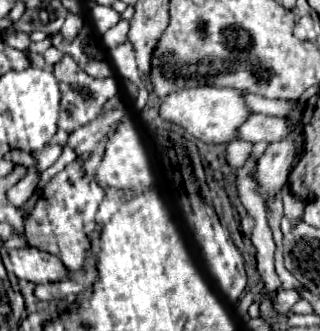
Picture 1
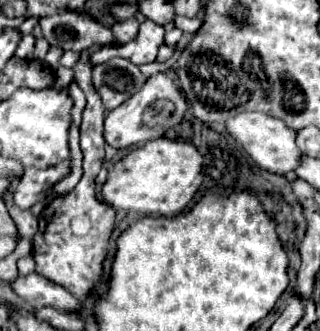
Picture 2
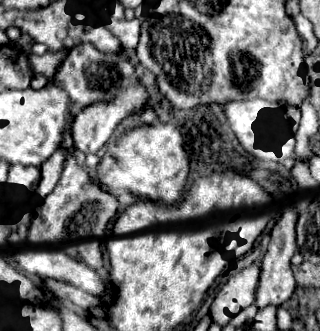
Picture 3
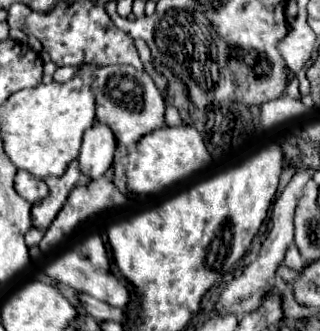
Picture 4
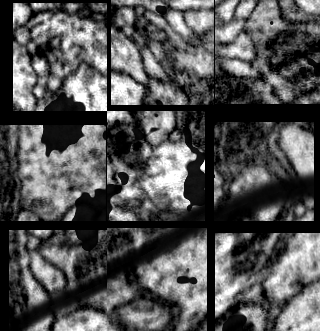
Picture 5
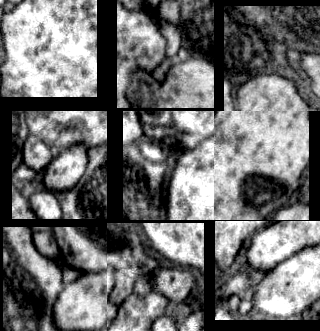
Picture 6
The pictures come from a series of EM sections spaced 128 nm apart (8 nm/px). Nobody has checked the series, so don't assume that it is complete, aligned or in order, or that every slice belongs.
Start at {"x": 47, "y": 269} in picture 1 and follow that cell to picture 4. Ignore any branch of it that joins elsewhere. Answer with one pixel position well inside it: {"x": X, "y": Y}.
{"x": 66, "y": 267}

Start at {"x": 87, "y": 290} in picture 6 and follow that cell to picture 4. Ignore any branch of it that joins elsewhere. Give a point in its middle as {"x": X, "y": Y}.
{"x": 30, "y": 315}

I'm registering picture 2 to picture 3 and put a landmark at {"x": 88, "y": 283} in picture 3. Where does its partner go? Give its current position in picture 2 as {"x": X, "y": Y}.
{"x": 103, "y": 321}

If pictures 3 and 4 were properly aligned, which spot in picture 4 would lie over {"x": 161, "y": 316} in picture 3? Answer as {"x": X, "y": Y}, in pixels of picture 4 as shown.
{"x": 158, "y": 323}

